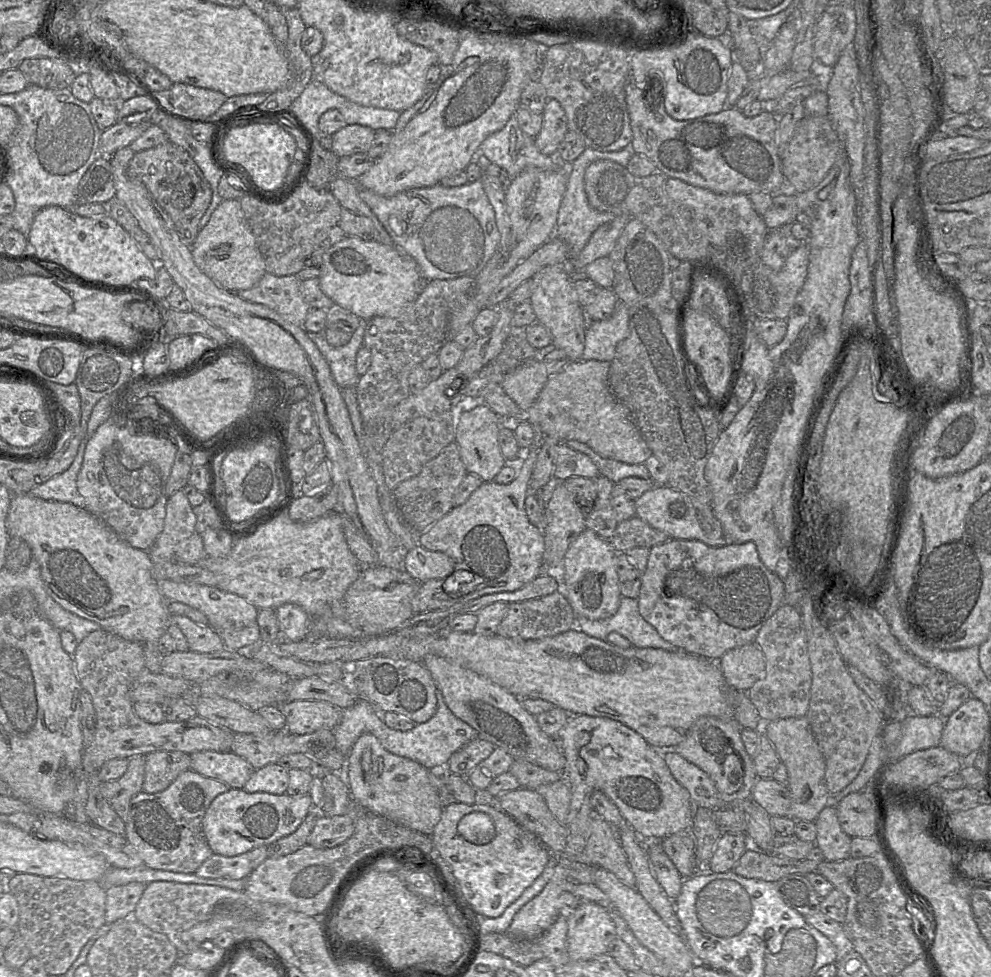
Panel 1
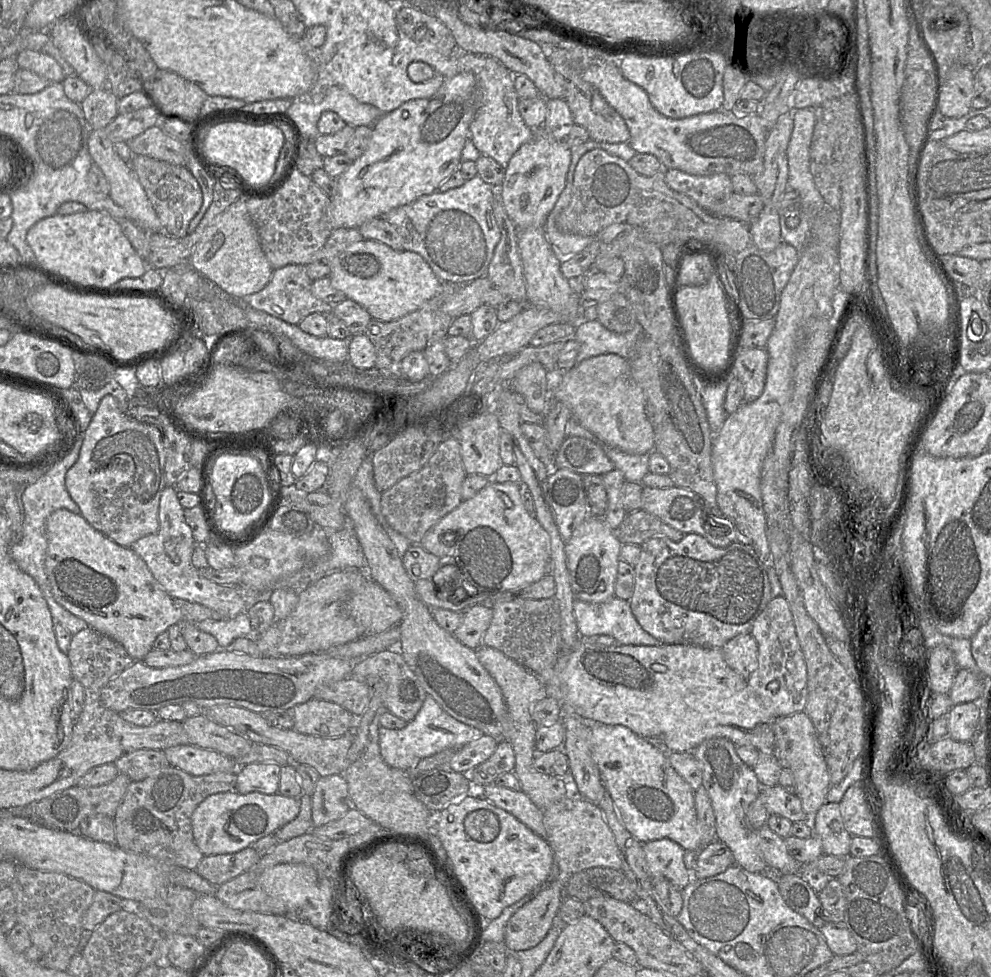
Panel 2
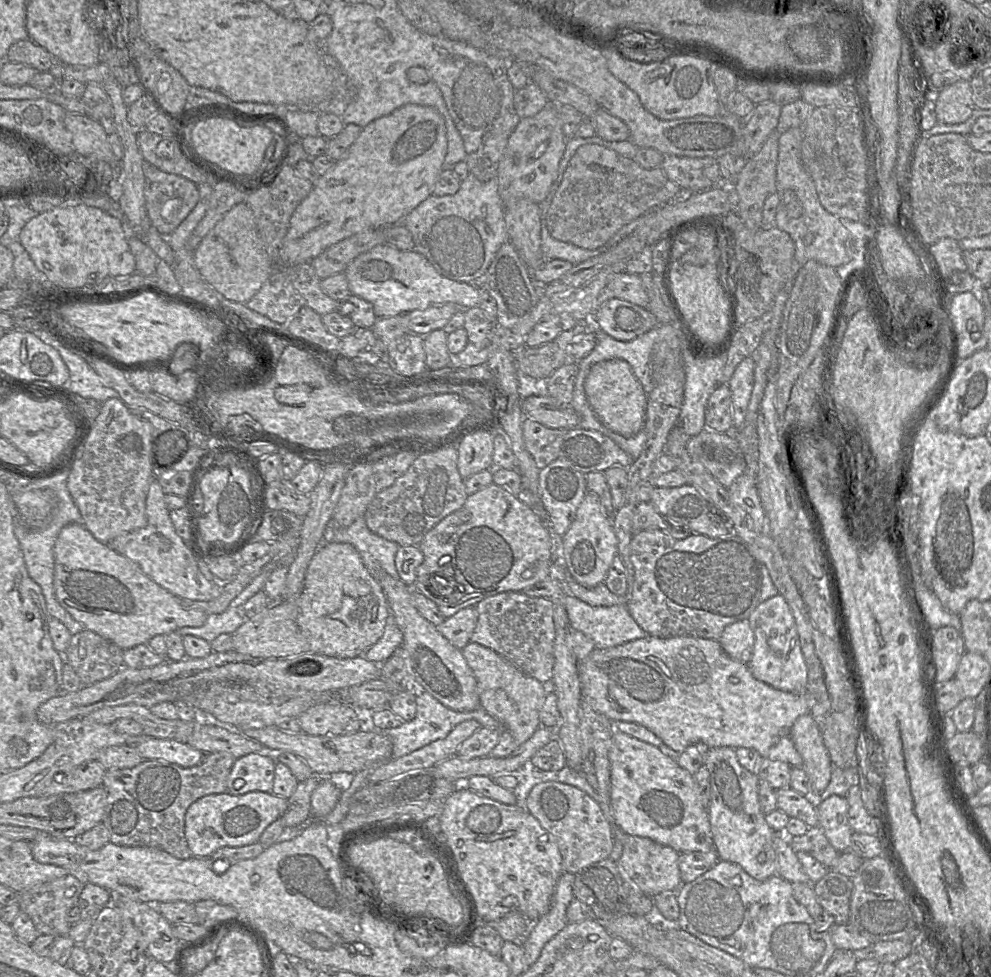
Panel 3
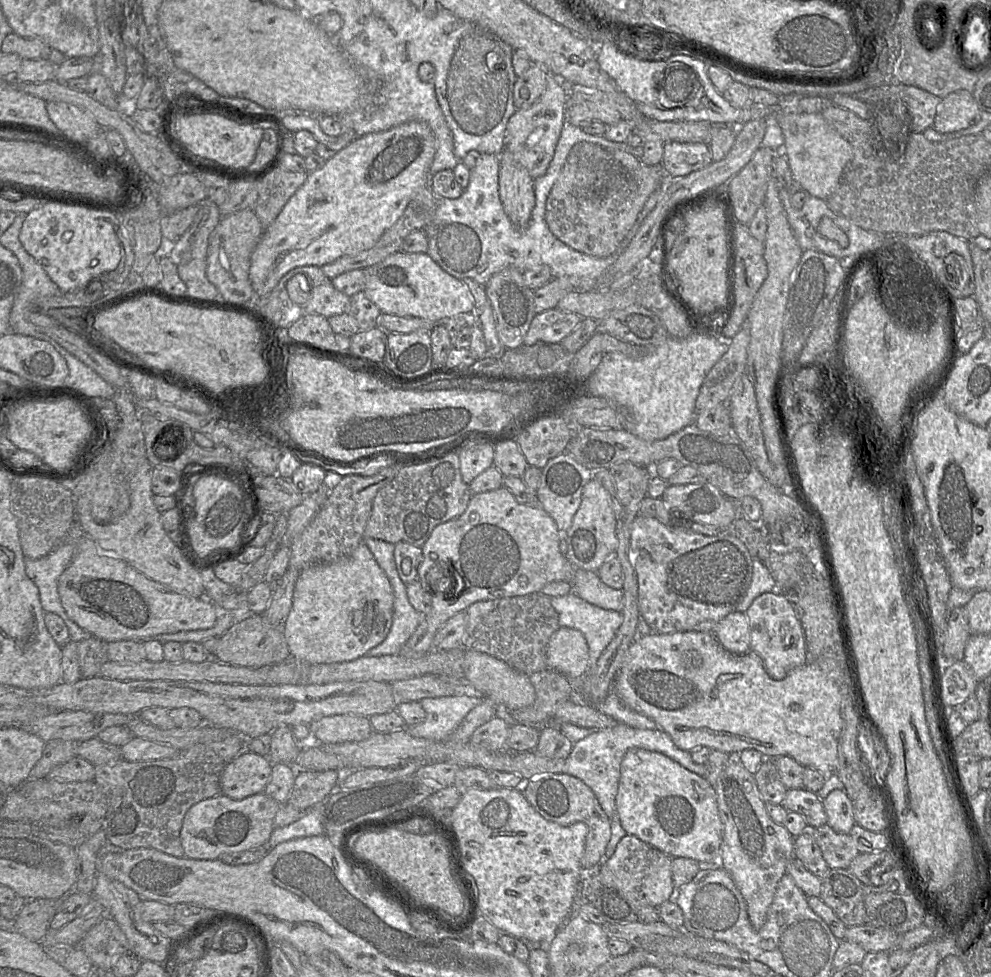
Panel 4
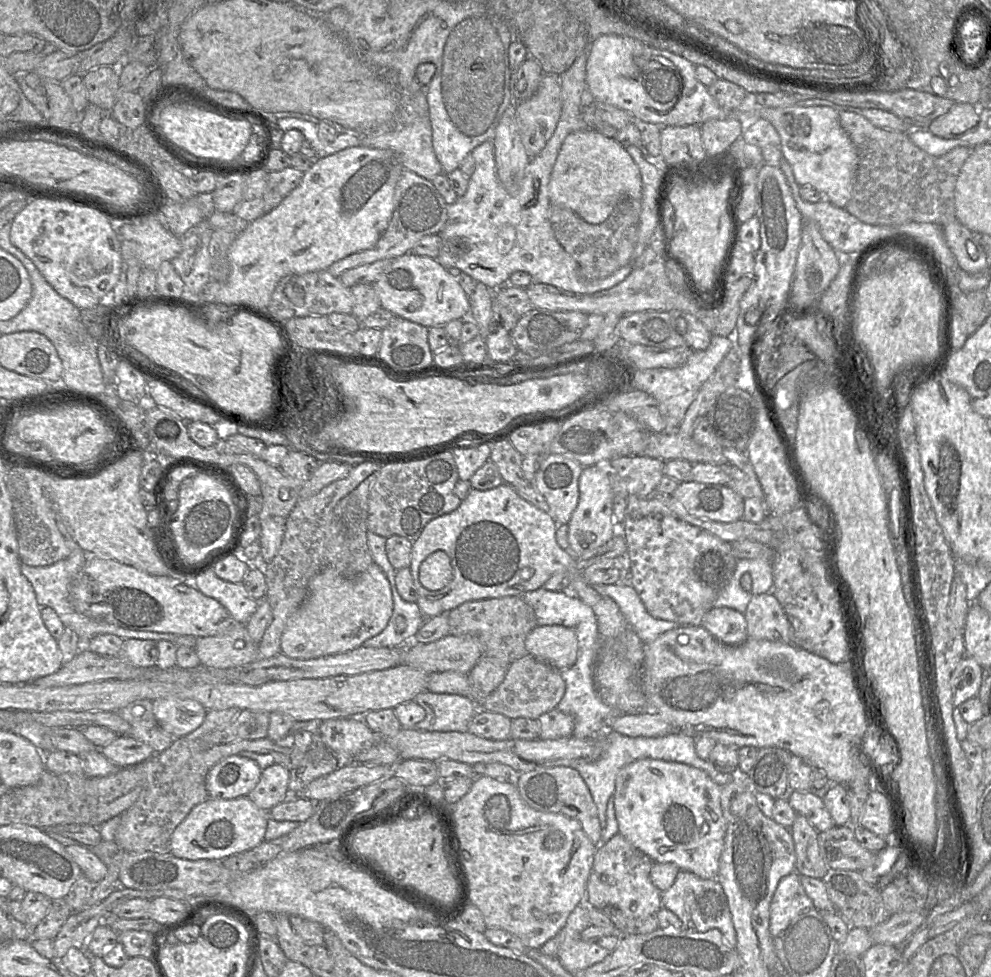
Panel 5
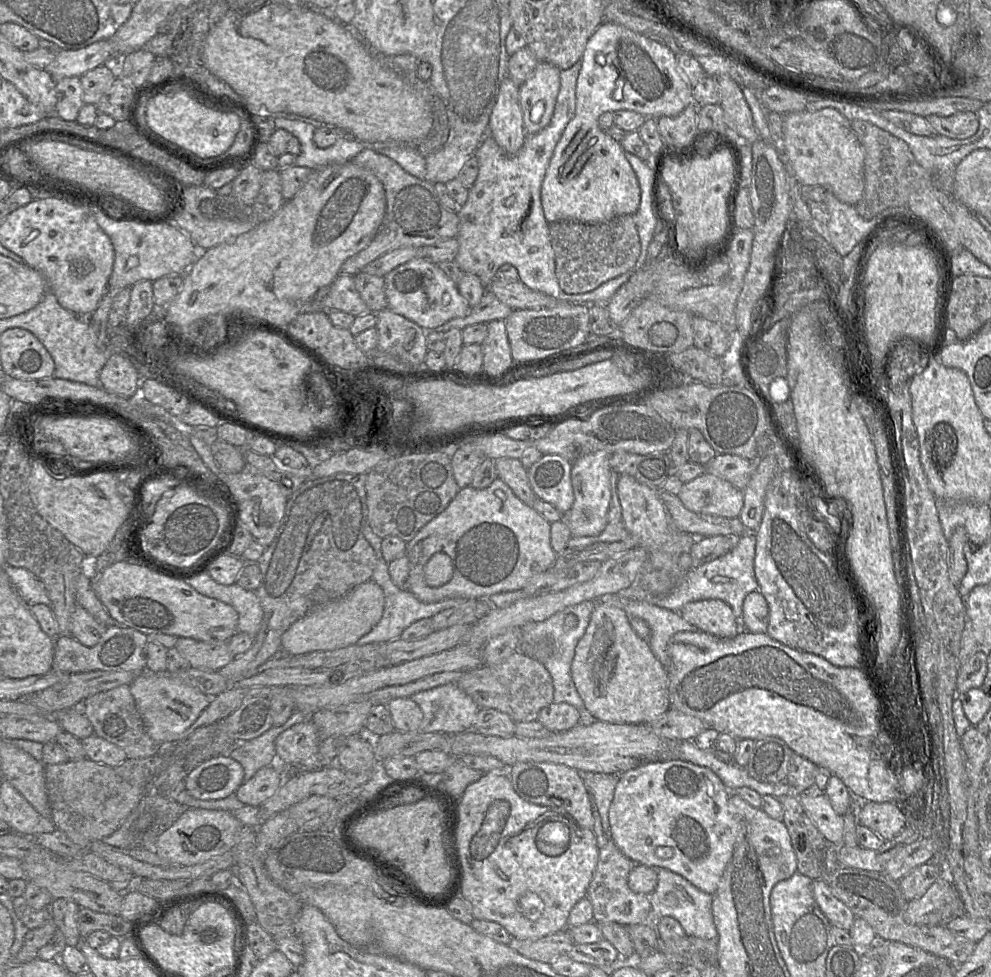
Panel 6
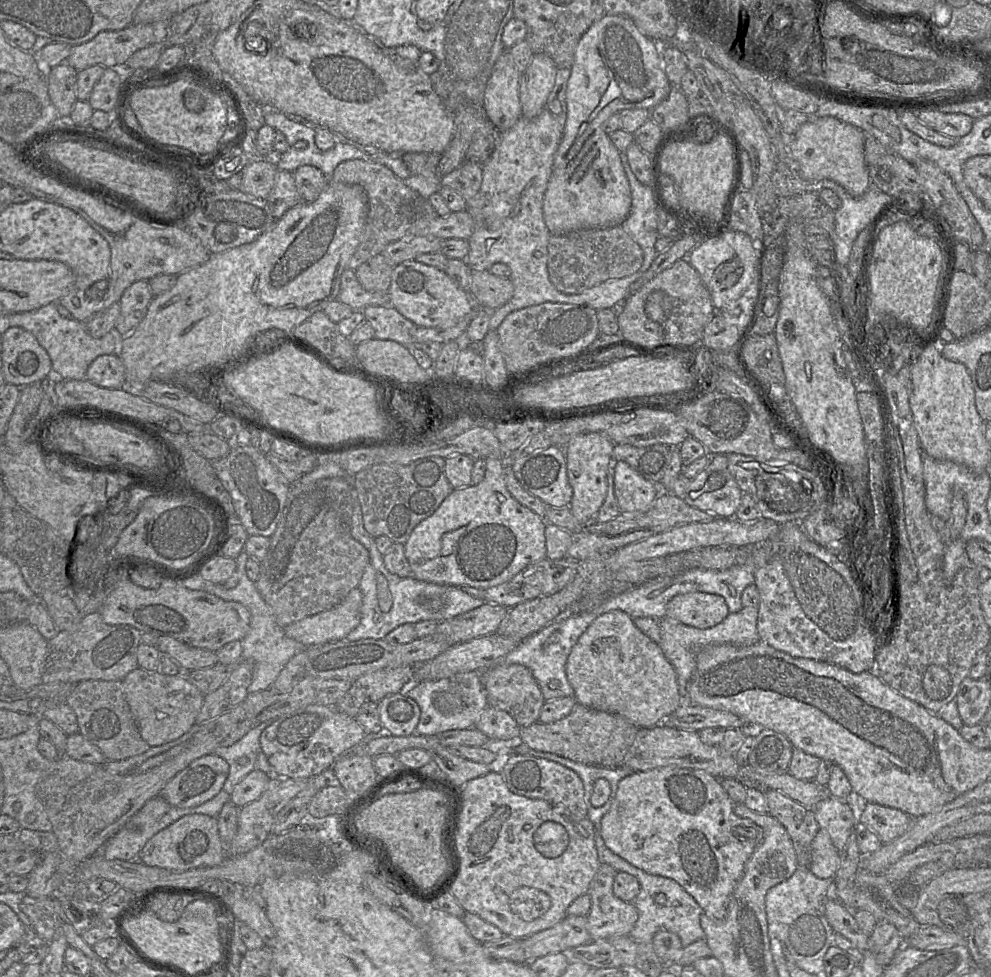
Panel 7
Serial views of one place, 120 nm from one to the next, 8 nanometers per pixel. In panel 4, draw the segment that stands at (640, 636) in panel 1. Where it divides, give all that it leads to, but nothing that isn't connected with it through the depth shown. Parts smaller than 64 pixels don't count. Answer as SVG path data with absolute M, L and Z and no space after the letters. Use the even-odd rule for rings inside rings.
M574 592L561 597L550 597L550 601L557 612L560 627L576 629L584 635L591 668L622 625L622 613L604 610Z

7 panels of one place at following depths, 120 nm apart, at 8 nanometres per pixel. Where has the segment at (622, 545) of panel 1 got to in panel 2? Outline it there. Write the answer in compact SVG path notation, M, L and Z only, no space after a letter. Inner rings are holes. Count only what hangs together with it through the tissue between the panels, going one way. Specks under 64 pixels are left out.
M643 509L626 513L615 533L622 544L636 545L641 545L653 537L666 537L672 541L680 541L685 536Z

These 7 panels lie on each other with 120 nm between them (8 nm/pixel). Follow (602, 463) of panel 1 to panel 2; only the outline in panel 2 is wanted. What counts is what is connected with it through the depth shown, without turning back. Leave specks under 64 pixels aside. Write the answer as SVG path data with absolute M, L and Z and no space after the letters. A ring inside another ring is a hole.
M600 441L600 447L613 462L615 469L622 472L626 481L641 483L649 472L648 462L650 454L628 454Z

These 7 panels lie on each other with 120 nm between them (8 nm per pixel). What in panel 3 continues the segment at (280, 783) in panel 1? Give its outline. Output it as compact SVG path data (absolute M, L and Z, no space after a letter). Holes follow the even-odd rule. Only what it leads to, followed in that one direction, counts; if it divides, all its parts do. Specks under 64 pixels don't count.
M250 753L235 760L227 780L227 792L239 796L249 792L271 792L276 759L273 754Z

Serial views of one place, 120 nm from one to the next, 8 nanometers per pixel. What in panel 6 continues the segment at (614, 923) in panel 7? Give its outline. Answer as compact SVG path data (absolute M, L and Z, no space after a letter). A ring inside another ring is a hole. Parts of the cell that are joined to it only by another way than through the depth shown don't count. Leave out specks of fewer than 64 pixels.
M611 839L599 849L599 860L587 892L587 898L593 907L592 922L597 924L615 922L623 926L648 923L651 911L648 895L637 894L628 886L628 876L635 865Z

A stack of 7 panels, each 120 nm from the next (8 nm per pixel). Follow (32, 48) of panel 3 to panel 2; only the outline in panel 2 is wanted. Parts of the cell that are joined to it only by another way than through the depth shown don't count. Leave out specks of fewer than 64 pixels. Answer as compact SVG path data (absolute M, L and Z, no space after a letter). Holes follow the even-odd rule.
M23 49L15 60L19 69L32 71L48 83L62 83L66 77L58 62L47 54Z

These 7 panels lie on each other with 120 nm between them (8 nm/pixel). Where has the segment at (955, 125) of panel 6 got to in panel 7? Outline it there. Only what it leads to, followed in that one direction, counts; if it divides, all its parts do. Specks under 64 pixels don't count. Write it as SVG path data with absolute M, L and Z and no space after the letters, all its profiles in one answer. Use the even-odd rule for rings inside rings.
M916 110L913 113L925 126L955 139L968 135L974 125L974 119L964 114L950 114L935 110Z

